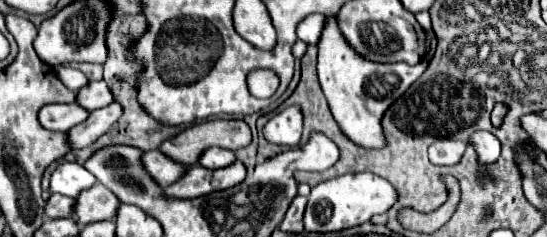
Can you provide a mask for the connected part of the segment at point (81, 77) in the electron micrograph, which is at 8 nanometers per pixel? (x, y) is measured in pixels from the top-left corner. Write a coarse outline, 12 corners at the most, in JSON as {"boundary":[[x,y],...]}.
{"boundary":[[56,67],[56,75],[68,89],[80,91],[88,83],[82,71]]}

